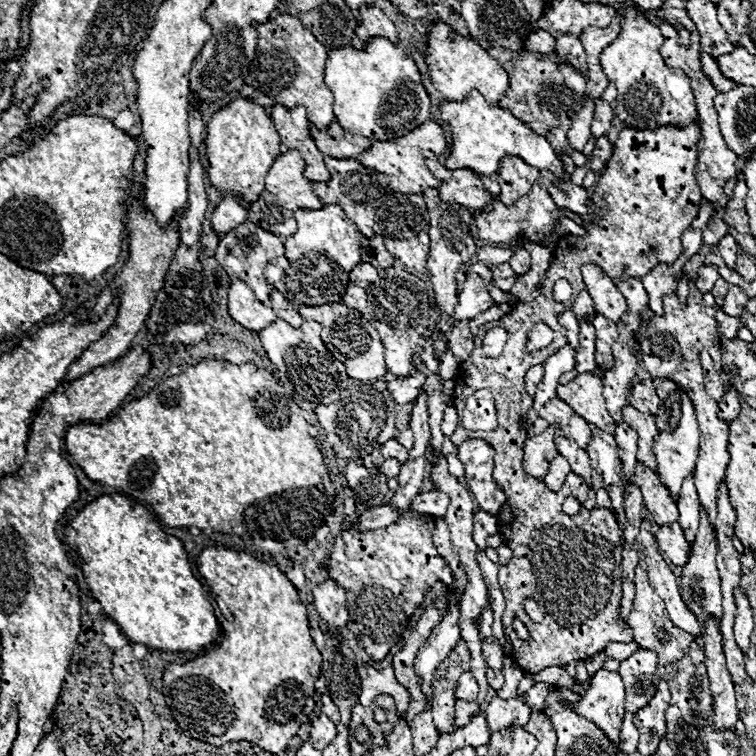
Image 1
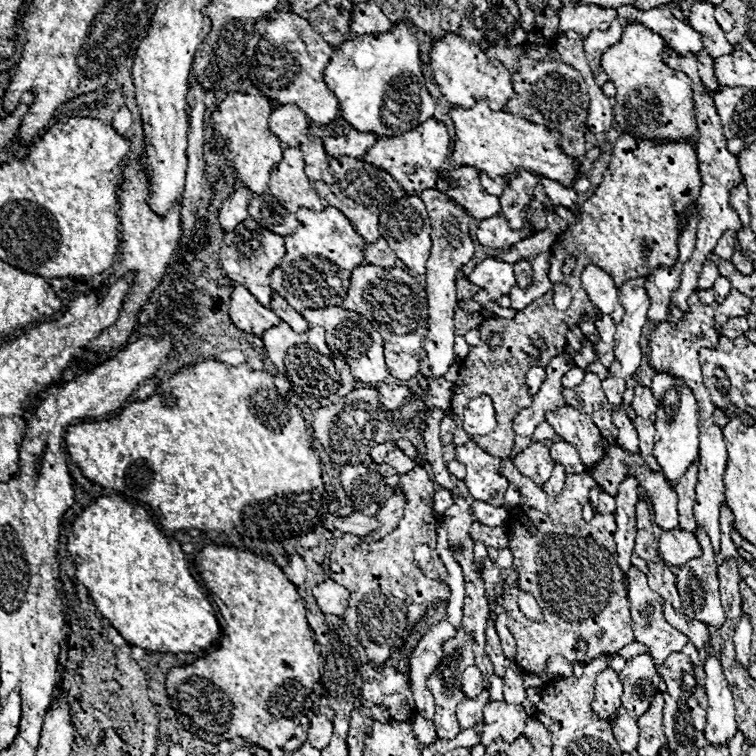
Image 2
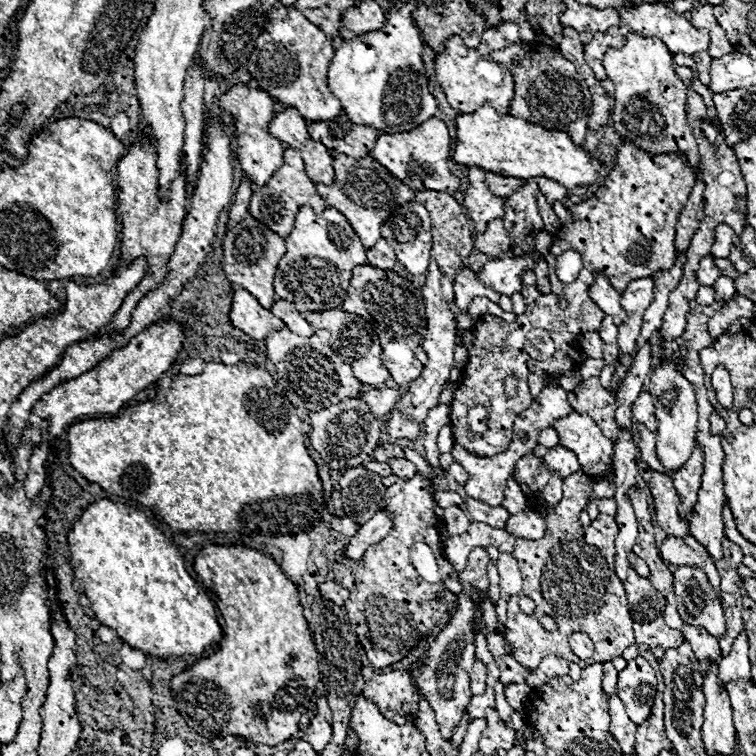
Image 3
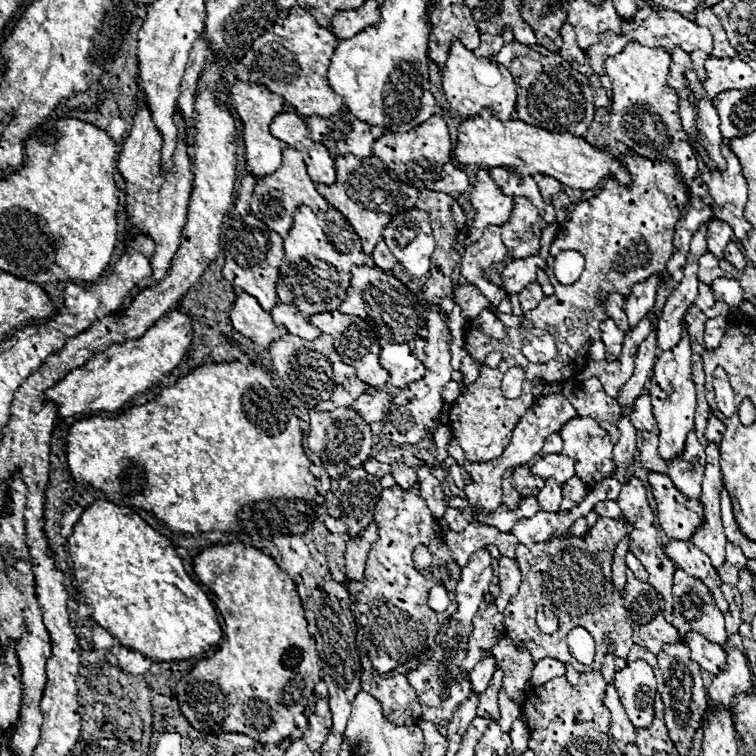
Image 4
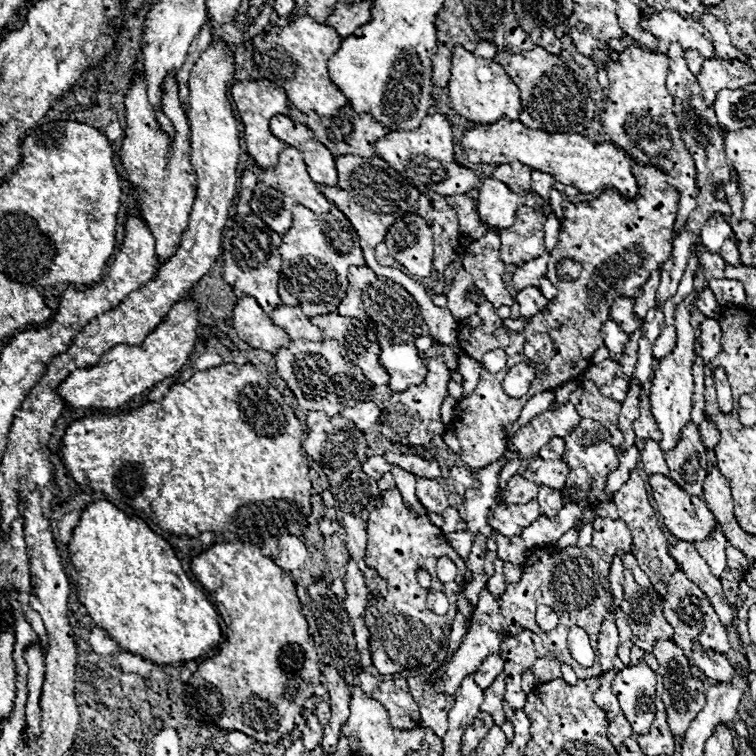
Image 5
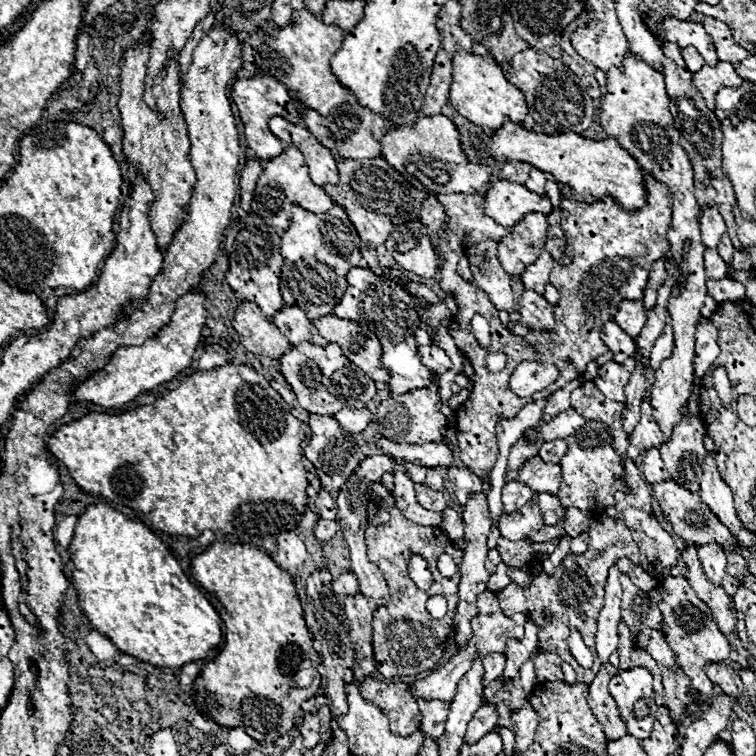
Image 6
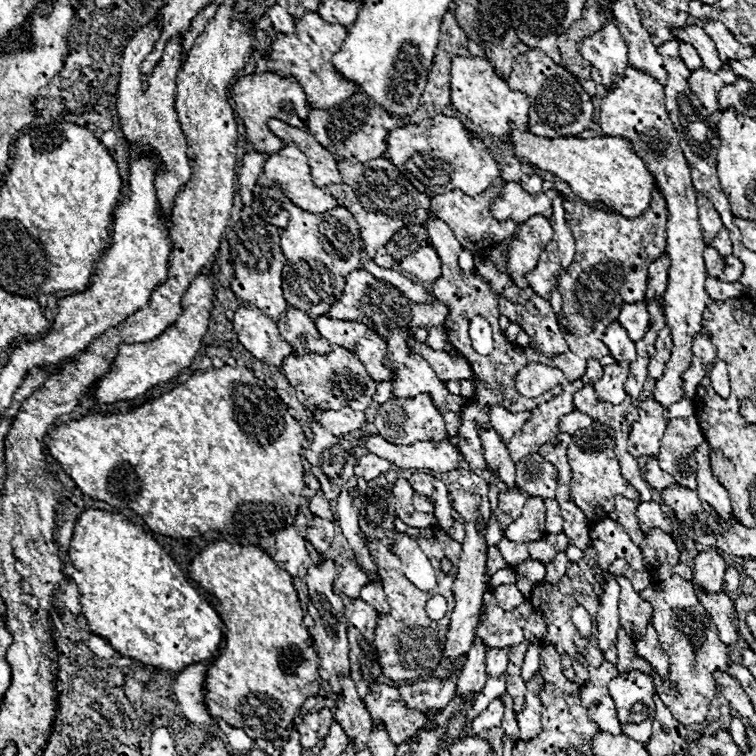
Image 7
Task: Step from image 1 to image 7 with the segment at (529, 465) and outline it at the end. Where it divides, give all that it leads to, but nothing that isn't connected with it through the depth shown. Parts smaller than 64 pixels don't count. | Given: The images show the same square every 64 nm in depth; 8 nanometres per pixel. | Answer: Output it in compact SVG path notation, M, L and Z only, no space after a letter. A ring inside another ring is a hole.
M516 488L516 490L504 490L498 496L498 508L496 508L494 514L496 514L496 520L500 524L502 534L508 528L508 524L512 524L520 516L520 510L522 510L522 506L524 506L526 500L528 500L528 496L520 488Z

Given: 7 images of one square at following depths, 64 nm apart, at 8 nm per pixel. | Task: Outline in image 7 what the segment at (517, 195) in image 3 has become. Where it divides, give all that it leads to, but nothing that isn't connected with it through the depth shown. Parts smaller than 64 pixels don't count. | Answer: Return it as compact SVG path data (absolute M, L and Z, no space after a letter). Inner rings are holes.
M532 216L516 228L514 248L510 248L510 272L518 288L528 288L526 274L536 268L540 254L552 240L552 226L544 216Z

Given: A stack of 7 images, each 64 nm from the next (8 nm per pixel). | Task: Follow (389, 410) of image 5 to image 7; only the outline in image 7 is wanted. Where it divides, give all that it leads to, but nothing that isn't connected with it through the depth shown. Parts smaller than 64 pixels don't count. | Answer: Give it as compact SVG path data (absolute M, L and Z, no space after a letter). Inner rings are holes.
M420 394L414 398L388 400L386 404L382 404L378 408L374 426L384 440L388 440L390 444L396 444L396 446L410 446L416 442L430 442L430 440L434 440L434 442L446 440L446 428L444 428L442 414L434 408L430 396L426 396L426 394Z

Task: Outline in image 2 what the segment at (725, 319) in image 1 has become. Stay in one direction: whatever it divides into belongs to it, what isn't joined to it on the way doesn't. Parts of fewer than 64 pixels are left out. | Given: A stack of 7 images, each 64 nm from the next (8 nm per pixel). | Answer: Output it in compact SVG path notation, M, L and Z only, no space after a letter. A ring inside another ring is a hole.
M741 316L728 320L728 322L722 326L720 333L721 335L734 339L744 334L747 330L749 330L747 318Z

